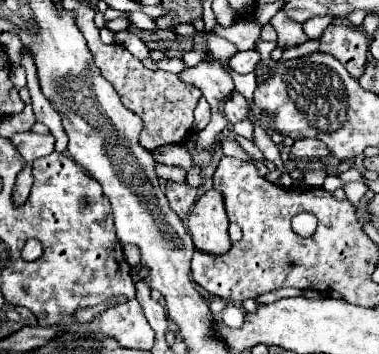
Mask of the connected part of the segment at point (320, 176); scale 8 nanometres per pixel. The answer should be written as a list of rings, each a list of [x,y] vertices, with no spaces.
[[[303,172],[303,176],[305,176],[305,184],[309,188],[321,188],[327,174],[325,172]]]

